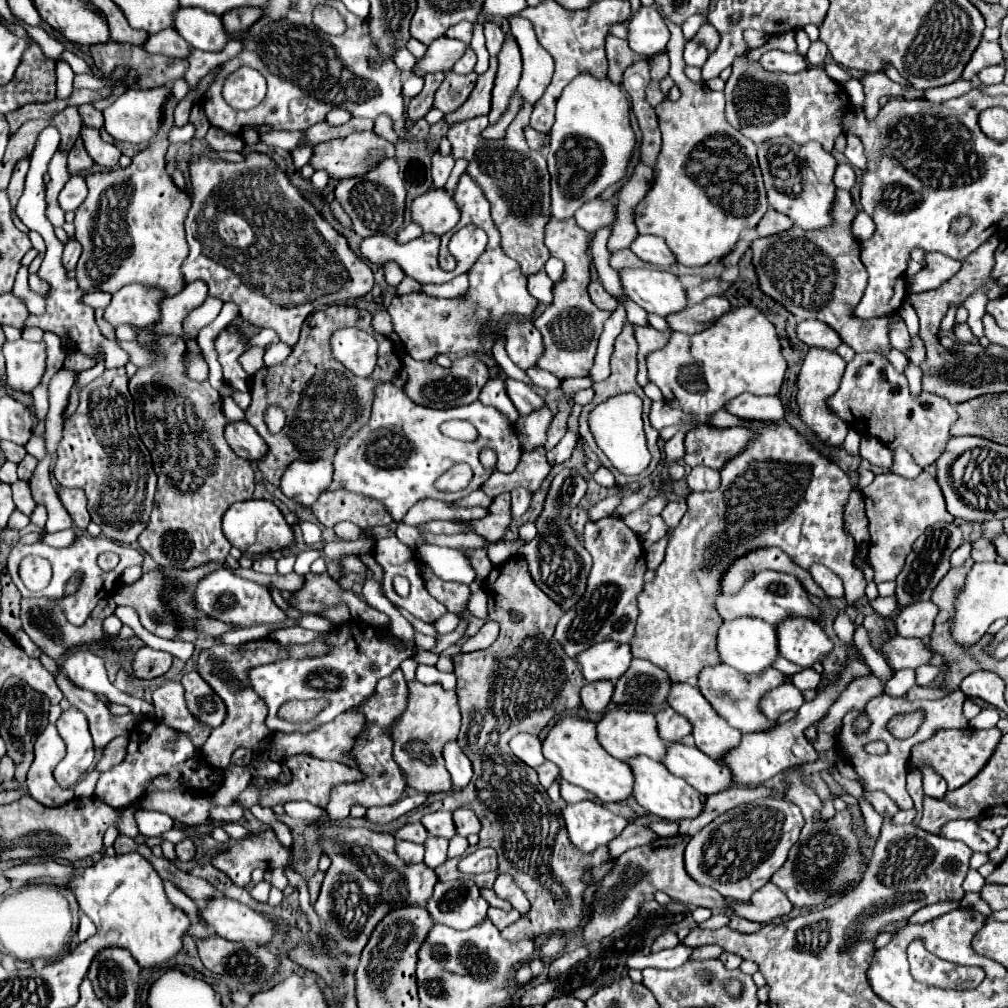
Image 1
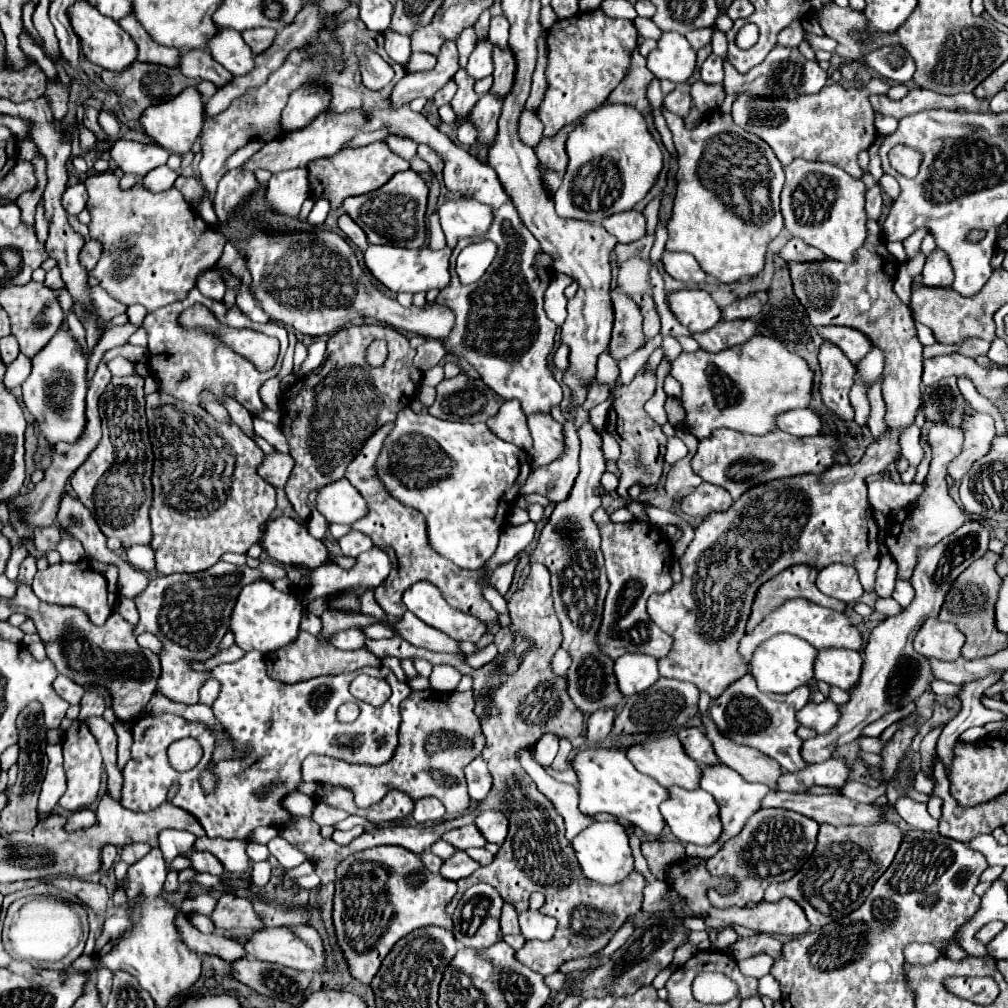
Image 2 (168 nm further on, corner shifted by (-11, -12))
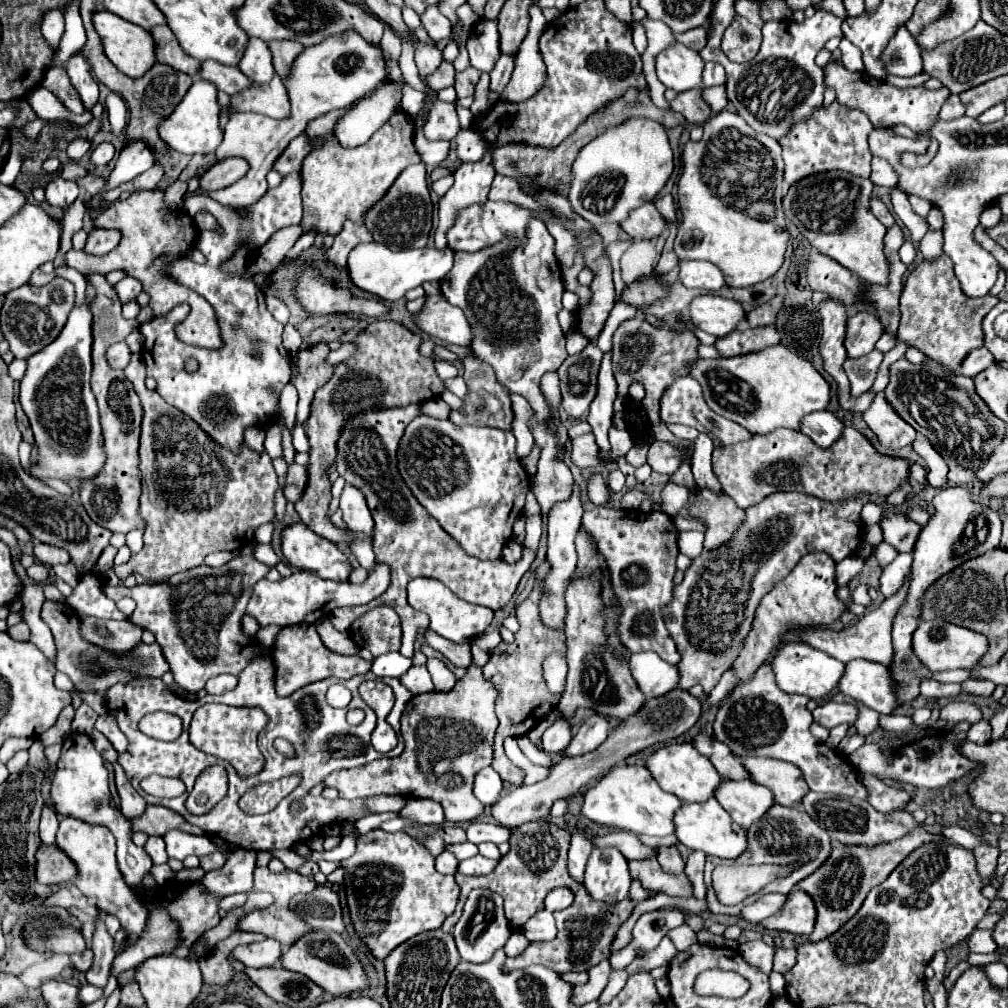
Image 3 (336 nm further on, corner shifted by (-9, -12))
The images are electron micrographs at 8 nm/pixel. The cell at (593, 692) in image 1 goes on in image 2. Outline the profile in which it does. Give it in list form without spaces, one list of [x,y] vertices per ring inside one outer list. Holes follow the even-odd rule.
[[[614,709],[594,711],[594,713],[588,717],[588,723],[586,723],[586,737],[588,737],[592,743],[602,743],[602,741],[608,737],[608,733],[612,731],[614,717],[616,717],[616,711],[614,711]]]

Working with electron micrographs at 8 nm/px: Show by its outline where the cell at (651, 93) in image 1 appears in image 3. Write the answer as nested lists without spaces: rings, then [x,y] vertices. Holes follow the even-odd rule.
[[[690,89],[690,91],[678,93],[676,99],[670,103],[670,107],[672,107],[672,111],[682,113],[686,117],[686,121],[692,125],[702,125],[710,115],[708,105],[700,99],[700,89]]]

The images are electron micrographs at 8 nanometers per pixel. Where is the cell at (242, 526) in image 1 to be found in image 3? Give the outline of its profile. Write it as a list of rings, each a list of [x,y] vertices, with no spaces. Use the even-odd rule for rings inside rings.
[[[294,523],[282,529],[280,545],[286,561],[292,567],[316,573],[322,579],[346,581],[350,575],[348,557],[328,539],[316,535],[304,523]]]

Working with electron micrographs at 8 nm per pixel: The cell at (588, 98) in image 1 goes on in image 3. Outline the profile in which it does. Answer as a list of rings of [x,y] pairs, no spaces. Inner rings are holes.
[[[628,119],[608,127],[580,149],[572,165],[570,207],[594,227],[600,223],[620,223],[632,209],[654,199],[666,185],[672,169],[674,157],[664,127],[652,119]]]

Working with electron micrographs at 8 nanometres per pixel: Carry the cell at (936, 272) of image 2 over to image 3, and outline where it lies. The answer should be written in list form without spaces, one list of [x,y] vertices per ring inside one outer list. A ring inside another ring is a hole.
[[[928,231],[928,233],[922,237],[920,245],[918,245],[924,261],[928,261],[928,263],[936,261],[936,259],[944,253],[944,251],[942,251],[942,243],[944,243],[944,241],[942,241],[940,231]]]

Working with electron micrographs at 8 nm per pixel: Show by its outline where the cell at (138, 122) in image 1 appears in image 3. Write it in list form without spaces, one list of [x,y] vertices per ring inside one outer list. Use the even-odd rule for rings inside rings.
[[[196,79],[192,87],[188,89],[188,95],[176,105],[172,115],[162,119],[158,123],[158,133],[164,143],[184,155],[196,155],[196,153],[214,153],[216,147],[222,143],[222,131],[218,131],[218,115],[222,107],[216,99],[216,87],[208,81]]]

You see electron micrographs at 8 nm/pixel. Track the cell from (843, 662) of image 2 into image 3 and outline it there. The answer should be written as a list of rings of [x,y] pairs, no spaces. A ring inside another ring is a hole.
[[[854,659],[854,661],[846,663],[846,671],[840,679],[838,691],[854,697],[856,701],[864,703],[866,707],[870,707],[882,715],[888,715],[896,709],[896,695],[892,691],[892,679],[888,677],[888,669],[880,663],[872,663],[872,661],[864,661],[864,659]]]

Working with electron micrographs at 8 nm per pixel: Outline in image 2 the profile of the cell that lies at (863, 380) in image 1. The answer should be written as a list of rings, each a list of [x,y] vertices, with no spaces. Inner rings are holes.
[[[970,411],[970,415],[964,419],[962,429],[964,429],[962,453],[960,453],[958,459],[954,459],[948,465],[948,475],[956,481],[960,481],[970,471],[972,463],[982,459],[982,455],[988,455],[990,443],[996,437],[994,419],[986,413]]]

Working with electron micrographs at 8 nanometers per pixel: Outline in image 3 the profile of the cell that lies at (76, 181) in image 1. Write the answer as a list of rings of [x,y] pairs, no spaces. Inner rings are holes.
[[[62,177],[54,179],[46,187],[46,201],[50,205],[54,205],[54,207],[66,209],[66,207],[70,207],[76,201],[78,195],[80,195],[80,187],[74,181],[66,181]]]

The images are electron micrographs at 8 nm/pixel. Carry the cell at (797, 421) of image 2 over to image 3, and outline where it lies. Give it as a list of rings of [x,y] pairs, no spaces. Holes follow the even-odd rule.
[[[814,411],[800,423],[800,433],[810,437],[818,447],[830,447],[842,433],[844,425],[830,411]]]

